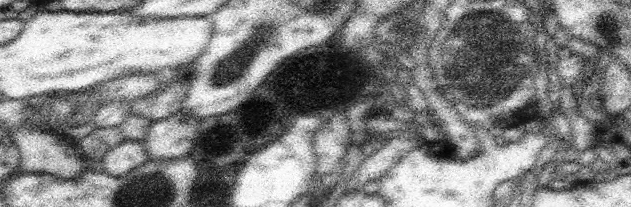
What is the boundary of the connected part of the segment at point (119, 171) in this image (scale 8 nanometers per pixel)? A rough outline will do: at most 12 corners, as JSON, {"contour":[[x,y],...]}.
{"contour":[[122,141],[100,171],[122,177],[146,163],[142,141]]}

